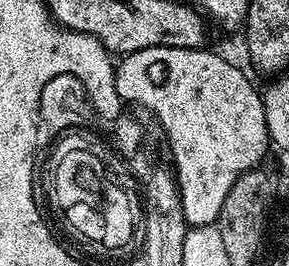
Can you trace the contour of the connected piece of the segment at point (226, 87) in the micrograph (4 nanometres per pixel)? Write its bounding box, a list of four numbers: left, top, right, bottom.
[114,47,272,227]

